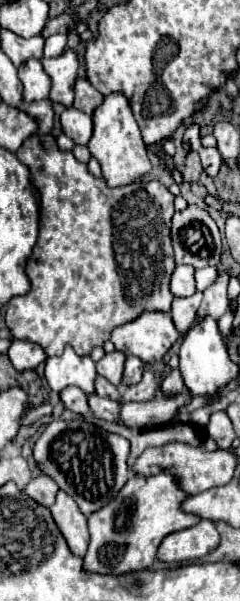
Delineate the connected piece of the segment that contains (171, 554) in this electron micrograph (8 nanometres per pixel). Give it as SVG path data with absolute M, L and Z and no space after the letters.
M202 519L194 527L166 535L158 547L158 559L164 563L194 561L208 555L220 543L220 535L212 521Z

